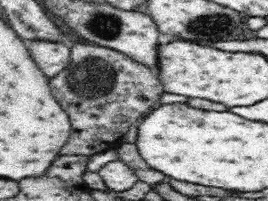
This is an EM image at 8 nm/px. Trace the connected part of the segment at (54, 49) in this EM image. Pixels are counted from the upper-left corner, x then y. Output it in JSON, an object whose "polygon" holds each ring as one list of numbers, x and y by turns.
{"polygon":[[35,40,25,43,33,61,41,67,47,77,55,77,70,62,70,48,68,44]]}

